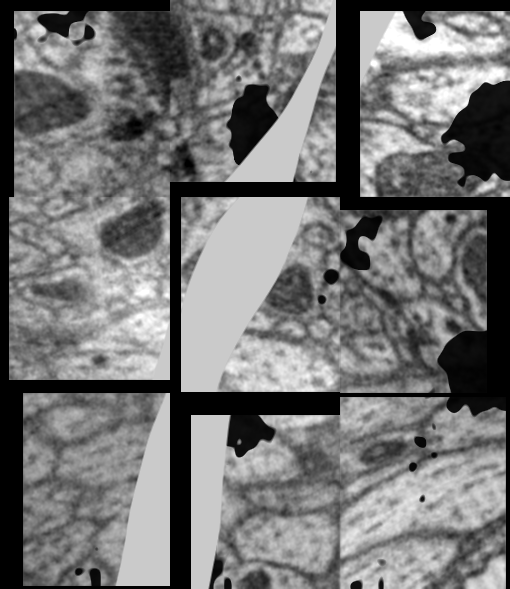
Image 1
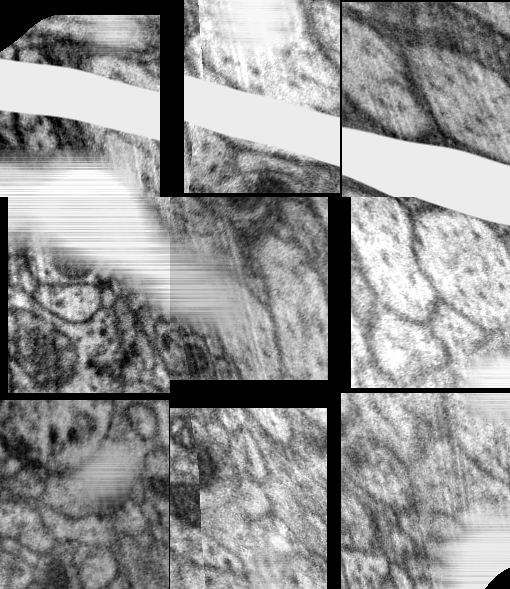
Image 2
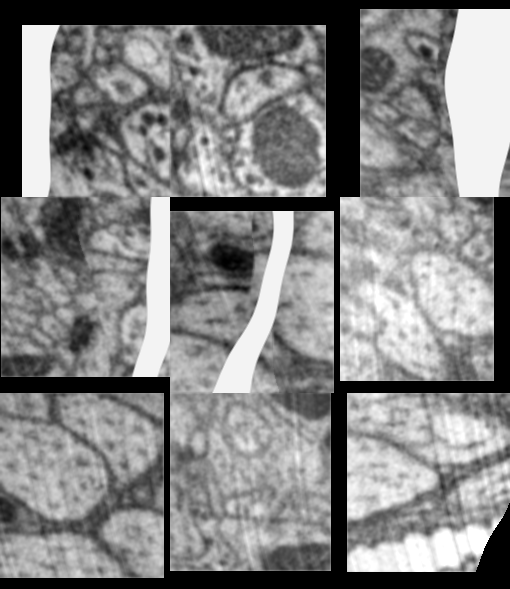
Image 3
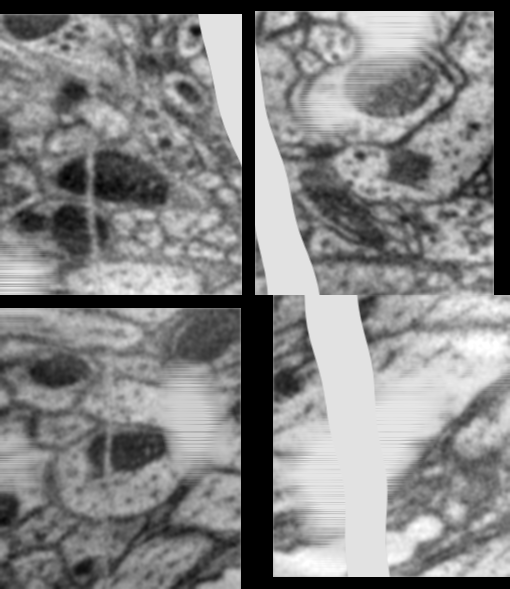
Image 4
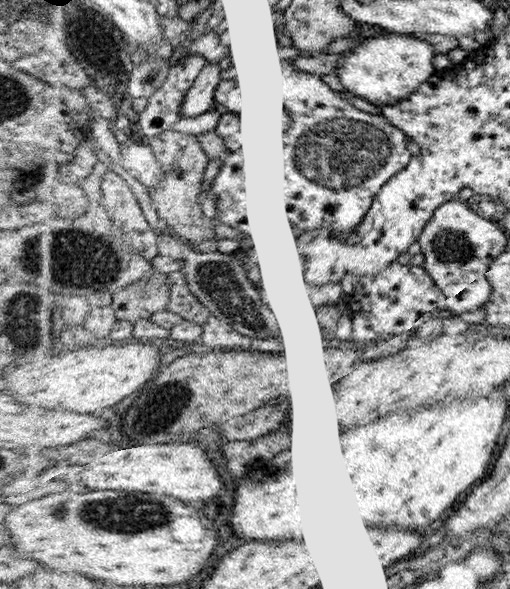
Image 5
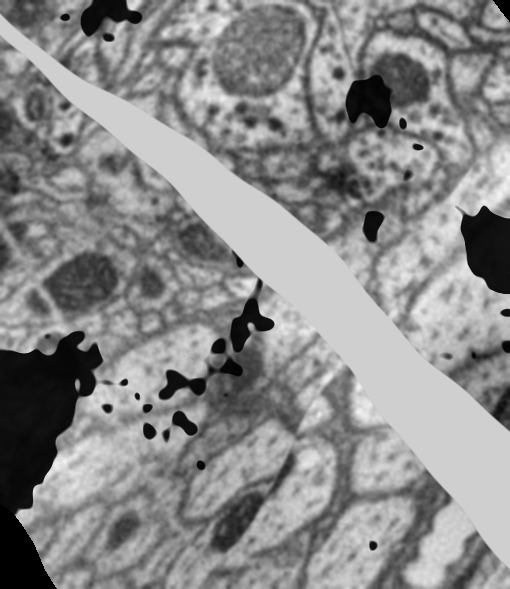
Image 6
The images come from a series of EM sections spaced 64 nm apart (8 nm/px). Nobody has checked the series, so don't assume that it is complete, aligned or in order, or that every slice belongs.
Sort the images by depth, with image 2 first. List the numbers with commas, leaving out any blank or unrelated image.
2, 3, 1, 6, 5, 4

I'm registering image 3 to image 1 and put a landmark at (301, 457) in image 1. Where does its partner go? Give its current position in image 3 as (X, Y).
(434, 358)

